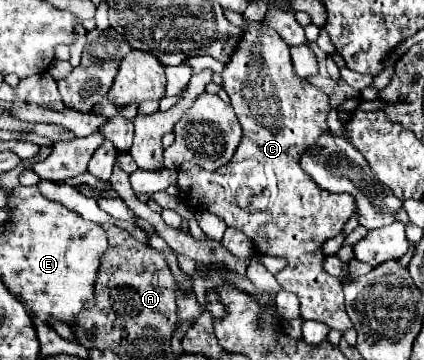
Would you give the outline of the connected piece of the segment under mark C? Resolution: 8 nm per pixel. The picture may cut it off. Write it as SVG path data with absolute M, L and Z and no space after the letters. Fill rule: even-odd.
M267 27L263 33L261 31L243 33L239 49L225 65L221 77L223 89L227 91L231 106L243 127L243 139L233 159L217 171L205 171L191 161L187 163L183 161L177 179L181 197L191 209L213 213L221 217L227 227L243 231L247 239L253 243L253 249L257 253L287 259L287 267L283 267L283 271L277 273L277 281L281 289L291 291L299 297L303 319L325 323L329 329L337 329L341 333L353 329L351 319L345 313L343 283L323 269L327 257L323 253L323 243L329 237L335 237L349 221L349 217L355 211L355 199L349 193L337 195L327 193L327 189L319 189L319 185L315 185L315 181L311 181L311 177L307 177L307 173L303 173L299 165L299 153L311 149L311 145L315 145L323 133L329 133L327 115L331 113L331 103L327 93L315 89L309 81L295 77L289 57L289 45L273 29Z

